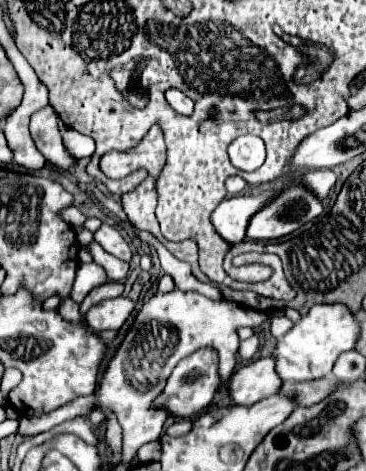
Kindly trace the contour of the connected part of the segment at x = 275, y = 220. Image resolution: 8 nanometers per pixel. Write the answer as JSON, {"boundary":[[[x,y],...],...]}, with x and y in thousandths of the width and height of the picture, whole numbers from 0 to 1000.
{"boundary":[[[803,399],[803,408],[781,408],[770,425],[749,425],[738,442],[705,450],[705,459],[683,467],[672,501],[683,510],[716,510],[716,514],[760,510],[798,497],[803,488],[814,488],[820,480],[831,480],[836,471],[847,471],[874,454],[880,454],[880,429],[858,425],[858,416],[836,416],[825,399]]]}

